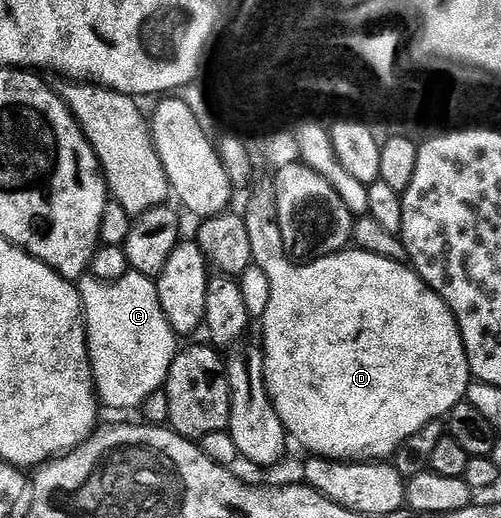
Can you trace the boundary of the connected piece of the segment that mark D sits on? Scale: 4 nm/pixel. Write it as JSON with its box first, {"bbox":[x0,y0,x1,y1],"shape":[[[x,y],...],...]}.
{"bbox":[242,177,473,462],"shape":[[[256,177],[250,187],[250,194],[251,199],[247,202],[247,210],[244,209],[242,215],[245,220],[245,229],[249,231],[249,245],[253,247],[251,260],[254,266],[261,268],[261,272],[265,272],[265,276],[269,276],[269,308],[265,308],[265,316],[261,320],[263,371],[271,403],[284,430],[294,441],[296,438],[305,449],[311,450],[307,452],[320,458],[340,462],[390,459],[396,448],[405,440],[409,440],[409,436],[413,436],[413,432],[419,432],[425,424],[430,422],[446,419],[449,408],[453,408],[453,404],[462,402],[467,397],[467,387],[471,385],[473,379],[463,337],[453,312],[447,307],[445,300],[437,296],[437,292],[427,287],[426,282],[410,265],[385,260],[385,256],[373,256],[364,250],[344,248],[338,254],[327,254],[323,258],[293,260],[291,255],[285,252],[285,244],[281,240],[274,181],[270,177]]]}

